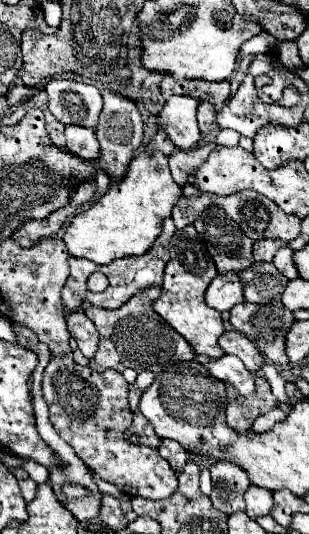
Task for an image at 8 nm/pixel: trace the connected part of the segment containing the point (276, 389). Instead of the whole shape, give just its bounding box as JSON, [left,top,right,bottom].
[260,364,286,402]

